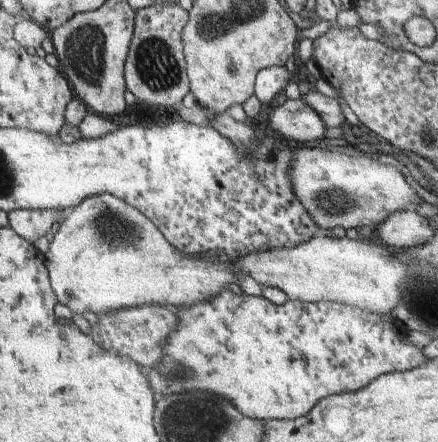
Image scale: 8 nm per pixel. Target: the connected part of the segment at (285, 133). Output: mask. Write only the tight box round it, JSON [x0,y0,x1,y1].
[269,98,327,142]

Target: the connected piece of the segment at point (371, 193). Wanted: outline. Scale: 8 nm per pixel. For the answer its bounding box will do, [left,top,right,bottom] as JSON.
[289,146,421,230]

